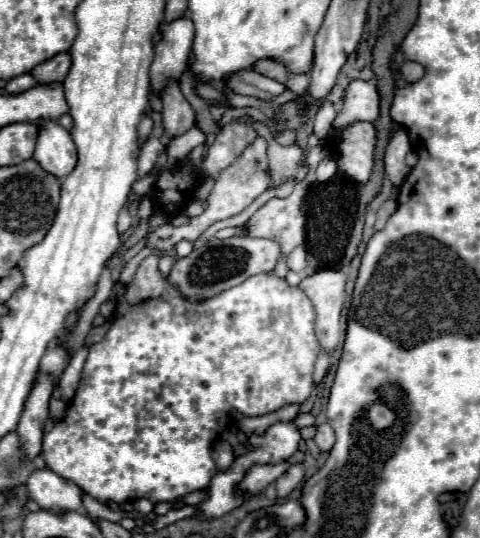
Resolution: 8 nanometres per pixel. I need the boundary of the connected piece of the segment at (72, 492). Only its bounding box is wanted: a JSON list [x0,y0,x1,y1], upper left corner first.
[26,469,82,515]

